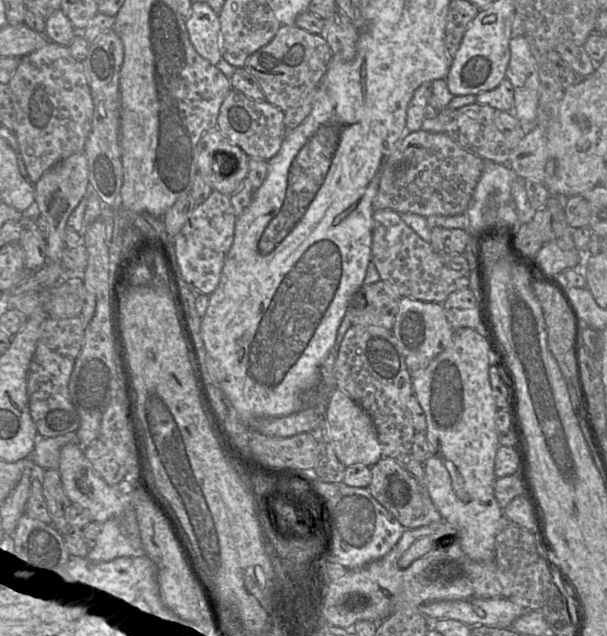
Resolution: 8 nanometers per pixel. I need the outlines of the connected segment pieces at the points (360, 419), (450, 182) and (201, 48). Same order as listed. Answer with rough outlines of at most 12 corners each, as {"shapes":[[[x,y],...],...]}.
{"shapes":[[[340,389],[331,392],[325,430],[345,466],[383,458],[367,412]],[[407,132],[374,211],[463,213],[485,161],[446,132]],[[192,2],[185,24],[197,53],[222,59],[218,14]]]}

